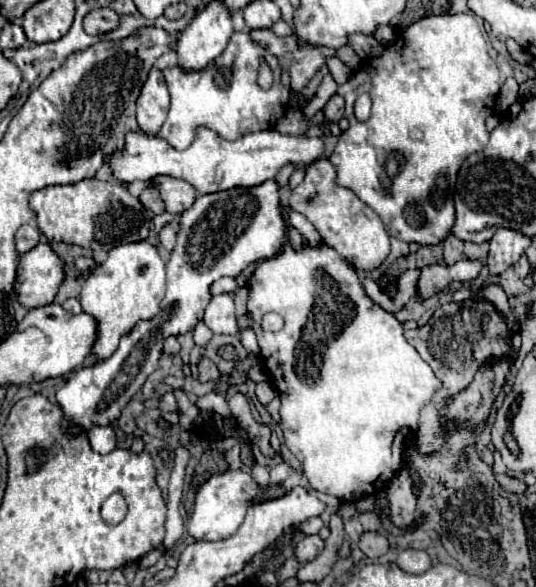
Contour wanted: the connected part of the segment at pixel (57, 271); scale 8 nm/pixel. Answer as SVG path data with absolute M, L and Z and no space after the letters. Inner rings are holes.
M40 241L34 249L22 255L16 277L16 293L24 307L32 309L50 305L62 281L64 281L62 259L46 241Z

